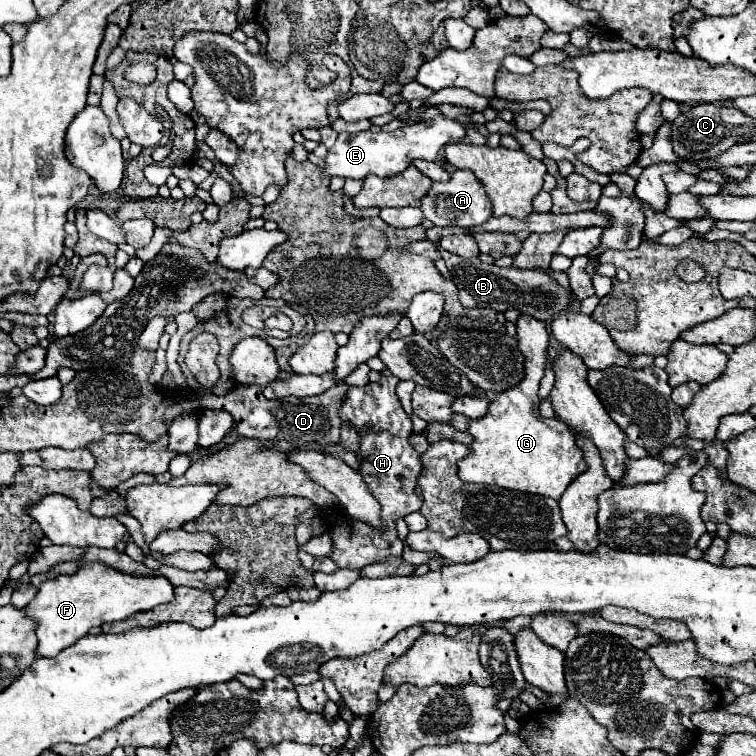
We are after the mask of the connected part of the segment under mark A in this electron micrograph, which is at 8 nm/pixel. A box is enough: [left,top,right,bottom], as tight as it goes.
[422,171,492,227]

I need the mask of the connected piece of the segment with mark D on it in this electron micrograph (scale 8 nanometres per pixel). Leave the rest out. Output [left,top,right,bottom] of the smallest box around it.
[164,383,350,447]

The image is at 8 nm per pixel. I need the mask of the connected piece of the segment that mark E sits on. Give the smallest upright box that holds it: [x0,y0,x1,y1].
[324,115,466,179]

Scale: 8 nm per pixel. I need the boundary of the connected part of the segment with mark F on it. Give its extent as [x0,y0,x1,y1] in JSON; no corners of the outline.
[24,563,174,657]

